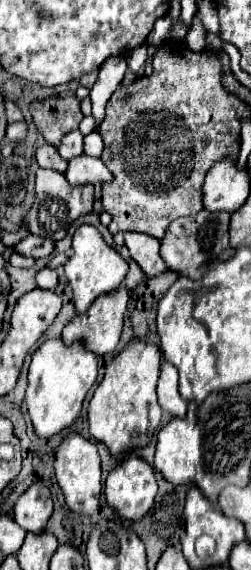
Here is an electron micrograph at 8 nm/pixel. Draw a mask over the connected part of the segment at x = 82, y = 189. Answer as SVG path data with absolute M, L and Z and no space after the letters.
M38 169L36 171L36 199L22 221L26 223L30 233L52 239L52 241L60 241L66 235L72 221L84 213L90 213L92 205L94 205L94 185L92 183L74 187L68 183L64 173L52 171L52 169Z

